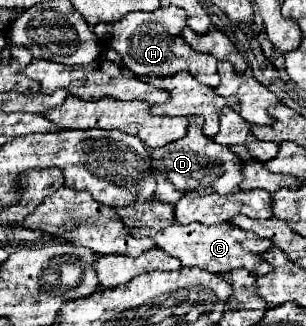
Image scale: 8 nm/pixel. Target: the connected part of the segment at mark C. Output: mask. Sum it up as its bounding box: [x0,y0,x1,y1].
[153,223,273,275]

